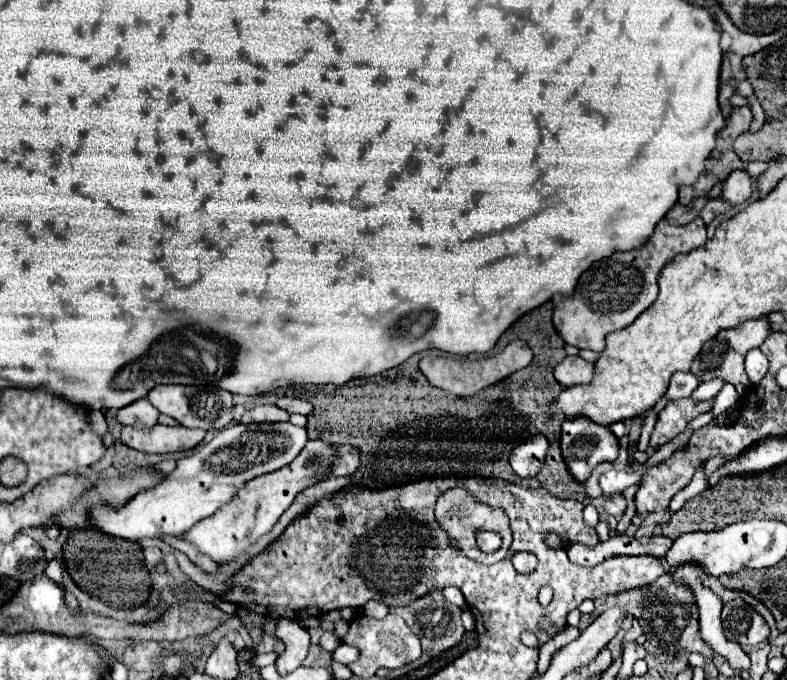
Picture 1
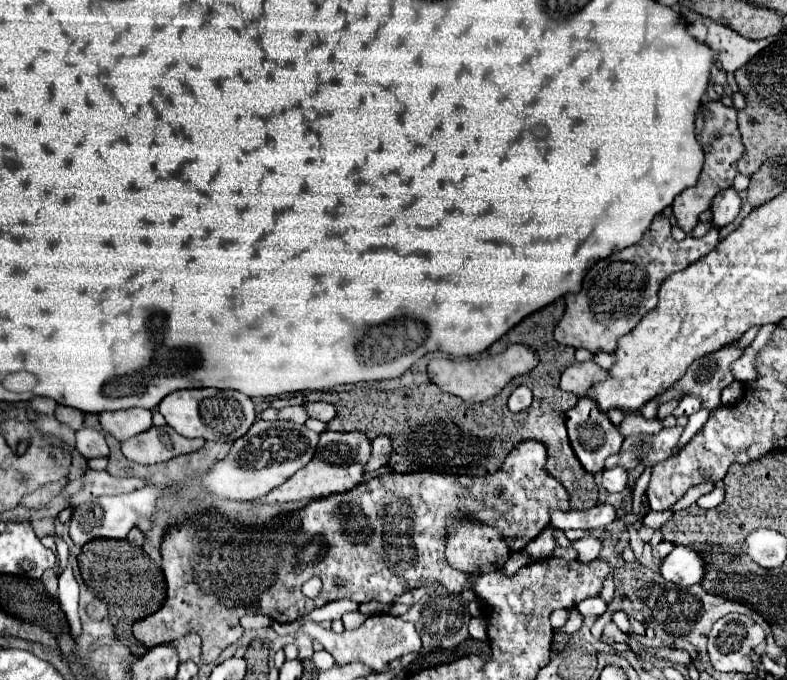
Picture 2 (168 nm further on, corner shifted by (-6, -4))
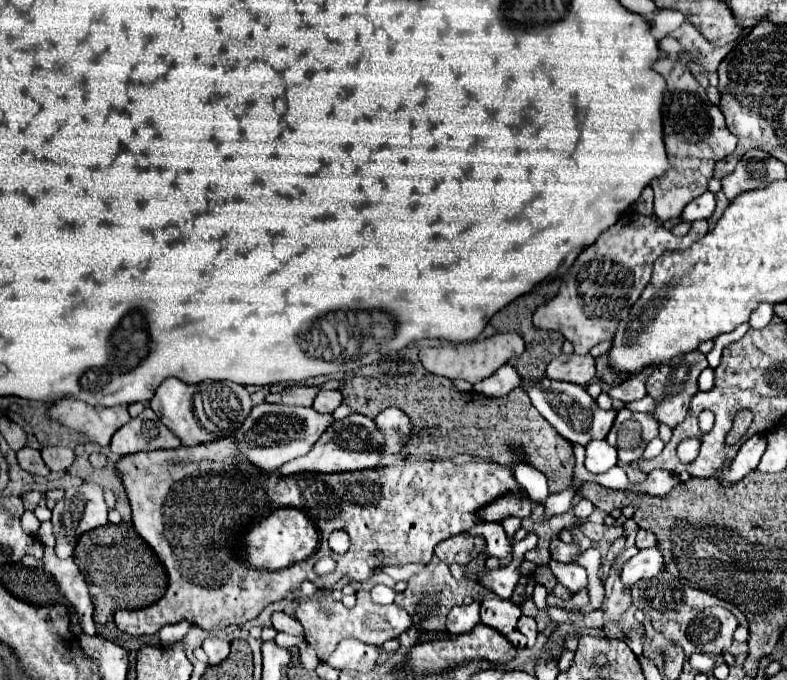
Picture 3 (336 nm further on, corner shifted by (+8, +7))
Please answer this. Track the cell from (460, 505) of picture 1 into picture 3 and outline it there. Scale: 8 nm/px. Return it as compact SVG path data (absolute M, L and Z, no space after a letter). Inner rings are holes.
M459 534L453 538L447 538L445 542L439 542L435 546L435 554L445 562L445 564L469 564L475 560L485 546L485 540L481 536L469 536L469 534Z

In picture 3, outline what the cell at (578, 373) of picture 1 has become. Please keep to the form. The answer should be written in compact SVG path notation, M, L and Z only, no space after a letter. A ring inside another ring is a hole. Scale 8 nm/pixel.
M561 354L549 362L547 376L551 380L587 386L587 382L595 378L595 360L591 354L585 354L585 356Z

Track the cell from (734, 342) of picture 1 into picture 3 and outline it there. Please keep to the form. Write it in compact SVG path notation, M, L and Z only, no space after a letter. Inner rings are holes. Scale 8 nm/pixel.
M699 350L681 354L677 358L671 358L667 364L661 364L653 370L653 374L647 380L647 394L655 400L655 412L651 414L659 424L667 424L669 428L675 428L681 424L689 412L689 402L693 394L699 390L697 388L697 378L701 370L707 368L707 358Z

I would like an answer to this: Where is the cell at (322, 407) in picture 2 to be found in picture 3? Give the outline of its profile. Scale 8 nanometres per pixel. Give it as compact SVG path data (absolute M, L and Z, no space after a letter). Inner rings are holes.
M321 390L313 402L313 408L317 408L319 412L333 412L337 406L341 406L341 402L341 390Z

